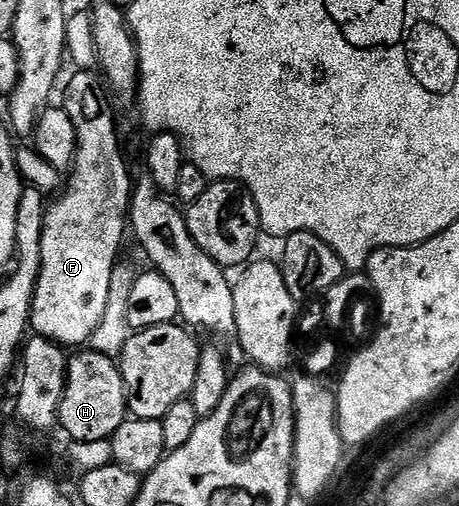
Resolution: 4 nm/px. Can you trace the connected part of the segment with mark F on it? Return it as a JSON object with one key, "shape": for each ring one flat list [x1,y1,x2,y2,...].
{"shape":[[81,71,78,75,71,76,65,87,63,106,67,117,71,117,71,125,75,125,77,152,63,190,59,197,50,202,54,203,50,205,45,220,40,224,43,241,39,249,43,253,43,261,33,294,33,308,29,314,33,335,41,335,66,349,84,348,95,329,99,329,103,313,107,313,111,273,119,261,120,255,117,254,121,251,121,242,124,241,125,235,127,239,129,200,133,197,135,186,135,179,129,176,129,167,125,164,124,153,121,152,121,139,117,136,117,123,113,120,114,104,107,94,106,84,94,75,89,71]]}

